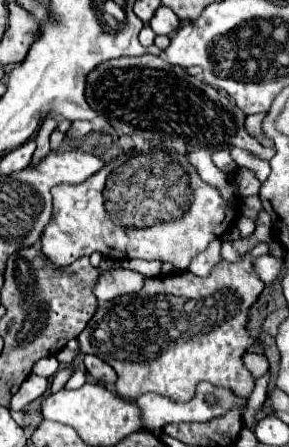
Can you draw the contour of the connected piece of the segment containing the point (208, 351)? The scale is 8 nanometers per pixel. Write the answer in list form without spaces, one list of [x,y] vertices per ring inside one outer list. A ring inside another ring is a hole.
[[[259,243],[235,263],[219,261],[211,269],[211,275],[207,277],[197,277],[191,271],[183,271],[175,275],[159,275],[153,279],[145,279],[145,285],[139,293],[119,295],[111,301],[99,303],[95,315],[77,337],[79,351],[59,351],[55,359],[67,365],[71,365],[79,353],[83,355],[89,353],[103,359],[117,371],[117,377],[119,377],[117,393],[125,399],[137,399],[143,393],[159,393],[159,395],[171,397],[173,401],[189,401],[199,381],[209,381],[209,383],[215,383],[217,387],[229,387],[233,389],[235,395],[241,395],[241,397],[251,395],[255,379],[243,365],[243,353],[247,353],[247,349],[253,345],[253,339],[247,333],[249,309],[265,289],[265,285],[259,281],[257,273],[253,271],[253,259],[263,253],[267,253],[267,245]],[[161,295],[197,301],[199,309],[181,309],[179,305],[171,309],[169,299],[165,297],[163,297],[165,305],[161,309]]]

